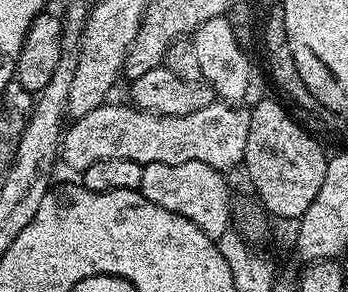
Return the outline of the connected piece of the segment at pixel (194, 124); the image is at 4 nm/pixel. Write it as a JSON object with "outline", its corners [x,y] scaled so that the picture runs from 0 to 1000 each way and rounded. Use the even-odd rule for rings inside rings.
{"outline":[[[310,353],[279,366],[279,380],[256,380],[256,394],[213,404],[190,432],[175,473],[175,551],[204,579],[236,586],[267,572],[267,558],[290,558],[290,545],[382,545],[382,558],[414,568],[428,558],[543,558],[575,551],[609,565],[624,582],[655,586],[678,565],[695,568],[704,531],[704,476],[716,476],[718,384],[707,370],[678,366],[664,353],[621,353],[601,366],[578,366],[578,380],[555,380],[543,394],[451,394],[391,373],[374,353],[328,360]]]}

